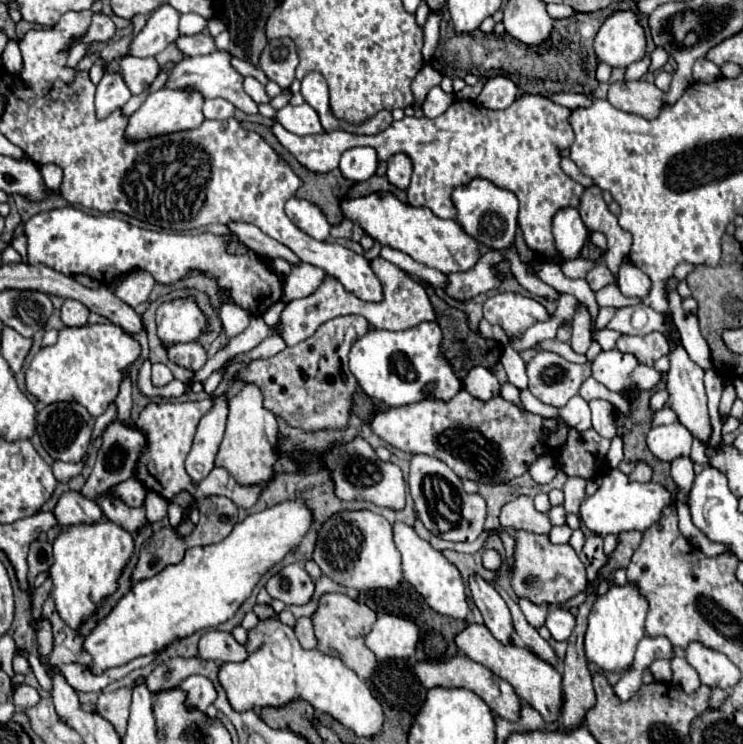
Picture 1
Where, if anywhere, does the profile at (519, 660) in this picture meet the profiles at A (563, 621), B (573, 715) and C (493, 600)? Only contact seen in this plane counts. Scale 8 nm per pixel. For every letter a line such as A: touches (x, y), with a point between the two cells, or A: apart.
A: apart
B: touches (562, 696)
C: touches (494, 636)

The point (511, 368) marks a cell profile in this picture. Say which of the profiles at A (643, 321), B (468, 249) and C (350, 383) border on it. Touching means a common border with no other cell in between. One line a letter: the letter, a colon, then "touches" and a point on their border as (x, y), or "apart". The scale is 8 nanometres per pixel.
A: apart
B: apart
C: apart

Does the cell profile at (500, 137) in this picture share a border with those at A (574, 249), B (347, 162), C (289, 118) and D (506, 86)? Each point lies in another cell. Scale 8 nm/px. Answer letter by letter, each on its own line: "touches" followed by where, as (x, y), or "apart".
A: touches (552, 232)
B: touches (358, 146)
C: touches (296, 133)
D: touches (494, 109)

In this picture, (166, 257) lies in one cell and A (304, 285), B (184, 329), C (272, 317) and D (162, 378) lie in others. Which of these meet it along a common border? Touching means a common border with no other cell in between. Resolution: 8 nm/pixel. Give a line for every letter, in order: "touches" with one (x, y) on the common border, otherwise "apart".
A: touches (281, 288)
B: apart
C: touches (271, 305)
D: apart

